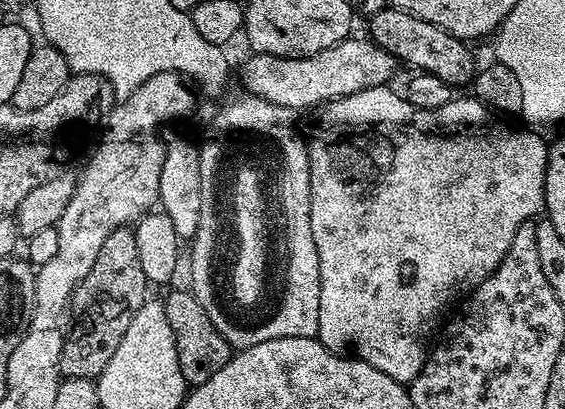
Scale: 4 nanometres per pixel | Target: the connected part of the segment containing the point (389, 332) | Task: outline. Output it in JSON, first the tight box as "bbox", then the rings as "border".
{"bbox":[307,86,548,385],"border":[[[393,86],[385,87],[369,87],[363,91],[357,91],[351,95],[345,95],[339,99],[331,99],[317,112],[318,120],[314,123],[314,128],[308,134],[307,155],[310,162],[310,228],[312,229],[312,237],[316,241],[316,253],[320,257],[320,325],[316,338],[325,345],[329,351],[333,351],[335,355],[343,357],[353,357],[363,359],[368,365],[372,365],[376,369],[380,369],[380,373],[388,373],[388,377],[392,377],[397,383],[409,385],[411,381],[420,373],[420,369],[424,365],[428,354],[428,342],[426,343],[426,335],[433,336],[434,322],[442,315],[442,310],[449,305],[450,302],[461,300],[464,293],[471,289],[479,287],[482,281],[486,279],[498,266],[501,265],[503,257],[508,253],[508,249],[512,245],[512,237],[516,237],[516,229],[520,229],[520,225],[531,222],[535,217],[543,214],[546,206],[546,165],[548,162],[548,143],[542,140],[537,130],[525,129],[526,131],[517,131],[514,127],[505,127],[501,123],[499,116],[495,114],[490,107],[475,97],[469,99],[461,99],[455,97],[448,101],[448,105],[440,105],[440,109],[416,109],[416,105],[412,105],[407,101],[405,94],[393,91]]]}

